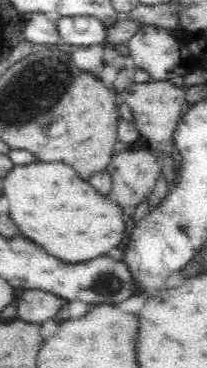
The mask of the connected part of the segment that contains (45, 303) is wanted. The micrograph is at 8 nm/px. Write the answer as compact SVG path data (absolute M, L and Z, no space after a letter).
M38 289L21 290L16 295L16 319L40 325L49 319L56 320L66 304L62 297Z

